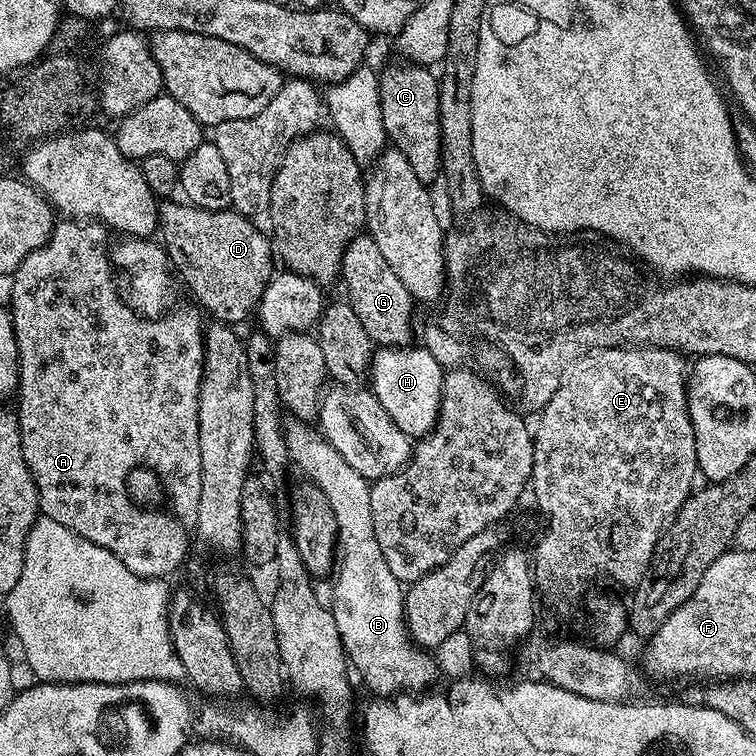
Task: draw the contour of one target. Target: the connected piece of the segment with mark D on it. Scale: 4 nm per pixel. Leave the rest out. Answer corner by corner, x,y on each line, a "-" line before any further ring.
168,198
159,205
160,223
158,225
158,236
162,241
163,248
168,254
168,259
171,260
171,267
176,270
181,268
180,276
186,283
188,283
189,290
196,295
197,301
195,300
195,303
199,305
207,315
209,312
209,314
212,315
211,319
213,321
227,324
229,326
240,326
240,323
242,323
251,312
253,315
253,313
257,311
262,294
268,285
268,281
271,280
274,275
274,267
272,268
272,260
274,261
274,244
270,239
269,233
267,231
259,232
259,230
252,225
255,223
253,223
249,217
243,216
241,212
229,210
228,208
219,208
219,210
215,212
209,208
195,208
194,205
187,202
179,202
180,204
175,204
174,201
175,199

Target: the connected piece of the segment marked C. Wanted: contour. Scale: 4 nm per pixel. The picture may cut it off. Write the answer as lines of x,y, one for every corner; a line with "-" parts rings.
405,60
397,61
379,73
379,101
382,107
383,128
387,132
389,143
404,154
419,180
430,186
441,175
439,79
429,67
422,67

